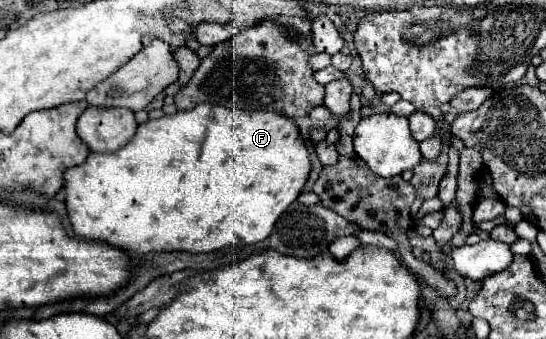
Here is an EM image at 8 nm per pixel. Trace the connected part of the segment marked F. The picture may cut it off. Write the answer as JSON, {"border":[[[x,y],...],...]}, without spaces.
{"border":[[[198,104],[192,110],[178,110],[176,114],[166,114],[156,120],[148,120],[138,126],[138,132],[134,140],[130,140],[124,148],[110,152],[110,154],[98,154],[92,152],[88,160],[82,166],[74,166],[66,170],[66,206],[68,216],[72,222],[72,230],[76,236],[84,240],[102,240],[112,246],[132,250],[136,256],[144,256],[148,252],[212,252],[226,246],[244,246],[244,244],[256,244],[262,242],[274,228],[276,220],[286,212],[286,208],[300,196],[302,188],[308,182],[312,164],[310,164],[310,152],[306,148],[306,142],[300,134],[298,124],[294,118],[286,118],[282,114],[274,114],[268,110],[232,110],[222,108],[214,104]]]}

